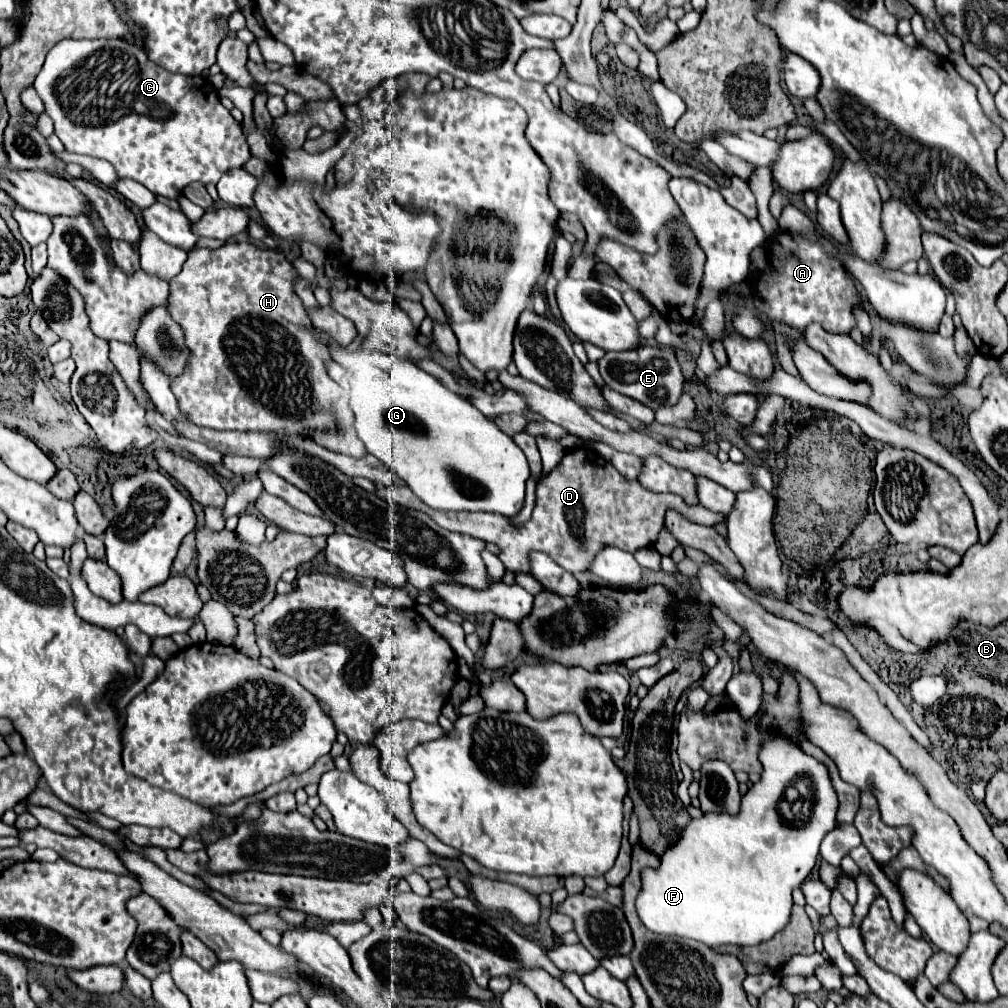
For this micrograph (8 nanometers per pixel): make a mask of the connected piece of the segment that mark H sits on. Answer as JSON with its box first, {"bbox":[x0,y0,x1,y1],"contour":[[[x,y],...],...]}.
{"bbox":[168,241,341,435],"contour":[[[250,241],[242,243],[224,243],[218,249],[195,248],[188,253],[188,259],[178,277],[170,279],[170,295],[168,295],[168,313],[184,331],[184,345],[190,349],[190,357],[186,361],[186,369],[182,375],[172,379],[172,393],[178,399],[178,409],[196,425],[220,429],[220,431],[288,431],[292,435],[304,435],[306,431],[336,431],[340,427],[335,415],[341,398],[341,385],[330,379],[326,373],[326,363],[330,361],[330,353],[326,345],[314,335],[314,325],[304,309],[300,297],[294,293],[294,281],[298,279],[298,271],[294,265],[276,249],[260,249]]]}

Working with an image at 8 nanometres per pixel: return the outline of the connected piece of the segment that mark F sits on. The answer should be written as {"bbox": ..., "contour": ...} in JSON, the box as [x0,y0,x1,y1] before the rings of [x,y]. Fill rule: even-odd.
{"bbox":[638,729,838,949],"contour":[[[772,729],[764,735],[760,743],[758,759],[762,767],[760,781],[750,787],[742,797],[742,807],[736,817],[728,813],[706,813],[700,819],[692,819],[690,825],[682,831],[682,841],[670,847],[662,859],[660,869],[642,871],[642,889],[638,893],[638,915],[642,923],[662,935],[678,935],[702,941],[710,949],[720,945],[758,945],[780,933],[790,921],[792,913],[792,889],[800,887],[802,881],[810,875],[818,859],[818,847],[828,831],[832,831],[838,813],[838,795],[832,787],[830,771],[824,763],[816,761],[812,755],[806,755],[798,743],[782,735],[778,729]],[[800,777],[808,777],[814,783],[814,809],[810,819],[800,827],[790,827],[784,823],[778,805],[784,799],[784,789]]]}

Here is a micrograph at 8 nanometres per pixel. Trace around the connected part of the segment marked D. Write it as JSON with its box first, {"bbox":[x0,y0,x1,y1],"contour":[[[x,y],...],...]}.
{"bbox":[376,447,726,575],"contour":[[[582,447],[566,452],[557,466],[554,471],[550,471],[550,475],[538,481],[532,517],[530,521],[522,525],[512,525],[508,517],[502,517],[498,513],[484,513],[484,511],[482,513],[466,513],[466,511],[442,513],[436,509],[430,509],[428,505],[422,505],[422,501],[418,501],[418,497],[414,497],[414,493],[410,493],[406,485],[390,485],[390,487],[378,485],[376,495],[400,507],[428,513],[434,519],[434,523],[440,525],[442,529],[468,533],[476,539],[498,545],[500,549],[498,559],[512,573],[530,573],[532,551],[546,553],[568,573],[576,575],[576,573],[588,571],[594,557],[604,547],[618,547],[622,551],[634,553],[642,547],[654,545],[664,525],[664,513],[668,507],[682,511],[690,521],[700,523],[700,525],[712,527],[718,523],[726,523],[726,515],[722,513],[714,513],[700,505],[688,505],[678,495],[646,491],[636,479],[626,481],[614,469],[612,463],[608,463],[600,455],[596,463],[588,455],[588,451]]]}

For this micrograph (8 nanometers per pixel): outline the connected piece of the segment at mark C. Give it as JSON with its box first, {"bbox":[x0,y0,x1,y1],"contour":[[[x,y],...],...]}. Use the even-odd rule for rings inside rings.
{"bbox":[34,39,250,199],"contour":[[[66,39],[66,41],[60,41],[58,45],[54,45],[54,49],[50,49],[42,71],[34,79],[34,89],[38,91],[40,99],[44,101],[46,113],[54,121],[54,133],[58,135],[58,139],[64,143],[64,147],[70,153],[104,159],[104,161],[114,165],[114,169],[116,169],[120,179],[130,177],[130,179],[142,183],[144,187],[148,187],[154,195],[162,195],[162,197],[168,197],[168,199],[178,199],[182,195],[184,187],[190,185],[190,183],[196,183],[196,181],[202,183],[202,185],[218,183],[218,179],[226,171],[230,171],[234,167],[240,167],[242,161],[246,161],[246,157],[250,155],[246,137],[240,131],[238,121],[234,121],[230,111],[218,101],[218,91],[204,77],[200,77],[200,75],[192,77],[192,75],[172,75],[172,73],[166,73],[162,67],[150,63],[146,51],[142,51],[140,47],[136,47],[136,45],[132,45],[132,43],[124,41],[124,39]]]}

